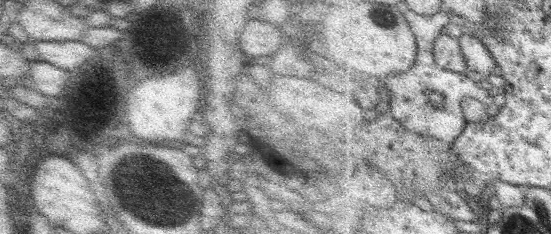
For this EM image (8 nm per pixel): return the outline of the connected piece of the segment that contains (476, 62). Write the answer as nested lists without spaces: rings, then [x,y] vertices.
[[[465,34],[461,38],[461,48],[470,70],[479,72],[484,77],[487,77],[496,72],[499,64],[484,43],[480,37],[472,34]]]

